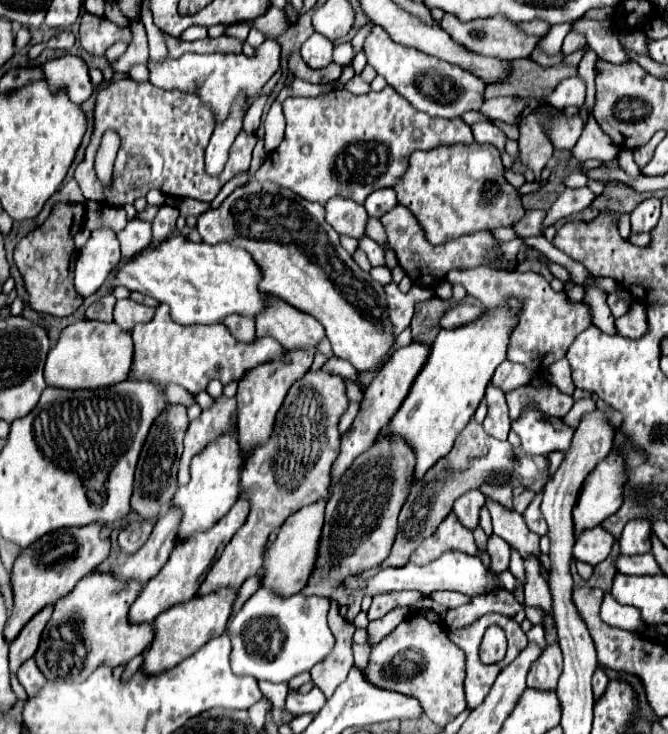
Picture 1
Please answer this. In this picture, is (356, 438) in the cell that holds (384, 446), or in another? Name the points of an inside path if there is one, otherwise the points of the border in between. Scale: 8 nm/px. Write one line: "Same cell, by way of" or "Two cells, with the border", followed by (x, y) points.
Two cells, with the border (332, 484), (337, 482), (337, 479), (341, 477), (341, 473), (348, 469), (349, 465), (352, 465), (352, 462), (361, 453), (368, 450), (381, 434)

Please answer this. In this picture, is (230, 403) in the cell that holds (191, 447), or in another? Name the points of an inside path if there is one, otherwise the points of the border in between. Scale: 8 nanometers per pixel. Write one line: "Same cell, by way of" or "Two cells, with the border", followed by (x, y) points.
Same cell, by way of (191, 437), (200, 429), (208, 418)

